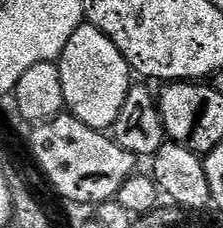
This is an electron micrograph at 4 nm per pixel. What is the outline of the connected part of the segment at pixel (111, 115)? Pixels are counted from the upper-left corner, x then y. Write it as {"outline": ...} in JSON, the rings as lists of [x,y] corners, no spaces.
{"outline":[[[81,25],[77,32],[73,32],[73,36],[69,36],[69,44],[65,44],[57,65],[61,72],[61,92],[65,92],[63,105],[71,117],[91,129],[110,131],[133,89],[131,65],[127,63],[117,44],[113,44],[113,40],[109,40],[109,36],[105,36],[105,32],[96,26]]]}

